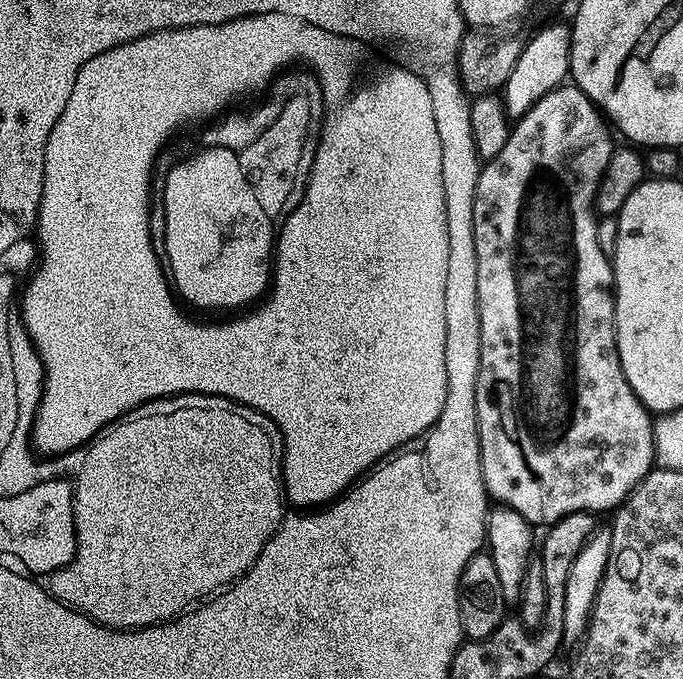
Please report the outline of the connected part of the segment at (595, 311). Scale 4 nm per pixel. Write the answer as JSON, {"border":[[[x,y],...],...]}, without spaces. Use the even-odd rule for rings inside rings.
{"border":[[[564,82],[559,87],[546,93],[544,97],[538,99],[538,102],[534,102],[524,116],[521,116],[512,124],[512,132],[508,135],[506,146],[502,146],[501,152],[494,154],[494,158],[481,167],[478,174],[478,186],[474,190],[472,221],[474,222],[474,250],[478,254],[478,310],[480,311],[480,333],[482,334],[480,369],[478,370],[478,382],[476,383],[476,405],[478,406],[478,422],[480,423],[480,465],[484,475],[484,487],[487,488],[489,497],[497,505],[513,508],[518,514],[522,514],[522,518],[526,518],[528,523],[533,526],[539,526],[539,524],[550,526],[554,521],[566,518],[566,514],[574,514],[575,512],[601,514],[600,512],[609,511],[608,513],[611,513],[623,504],[625,498],[640,485],[642,478],[646,478],[646,474],[651,472],[656,464],[656,447],[654,446],[654,434],[652,433],[654,416],[653,413],[649,412],[645,404],[636,397],[630,382],[626,382],[626,374],[622,370],[622,362],[618,354],[618,346],[616,345],[616,293],[612,283],[612,261],[606,248],[600,245],[600,236],[596,233],[596,220],[598,220],[597,213],[594,211],[596,192],[599,190],[603,174],[607,170],[607,164],[610,162],[614,151],[612,136],[608,133],[608,128],[610,129],[609,121],[602,115],[601,109],[593,104],[592,99],[582,89],[577,88],[575,84]]]}

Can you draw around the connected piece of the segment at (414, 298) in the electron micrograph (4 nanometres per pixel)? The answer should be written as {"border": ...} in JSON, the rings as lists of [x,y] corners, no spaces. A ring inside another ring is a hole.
{"border":[[[270,7],[246,10],[242,14],[229,16],[221,24],[199,24],[189,28],[167,28],[161,32],[151,32],[90,58],[90,62],[78,70],[78,78],[74,78],[74,90],[70,90],[70,99],[66,102],[66,110],[62,110],[58,122],[54,122],[54,130],[50,130],[50,138],[46,142],[42,186],[45,199],[41,212],[44,267],[36,280],[33,280],[33,286],[28,289],[28,299],[24,299],[25,304],[20,307],[24,326],[46,372],[40,405],[32,423],[30,443],[37,453],[51,458],[72,452],[88,443],[110,421],[139,405],[153,403],[165,396],[200,392],[203,396],[225,396],[227,400],[237,400],[247,408],[266,414],[276,423],[280,435],[285,436],[288,443],[288,492],[292,492],[292,500],[300,500],[300,504],[312,504],[312,500],[324,500],[324,496],[332,496],[332,492],[336,492],[344,480],[352,480],[360,468],[371,469],[397,450],[411,445],[415,436],[423,437],[435,424],[446,402],[446,258],[450,258],[450,242],[446,234],[446,198],[442,190],[442,142],[438,138],[438,126],[434,123],[434,102],[430,90],[426,90],[426,82],[387,59],[375,60],[368,52],[371,52],[370,46],[363,34],[337,31],[334,26],[309,22],[308,16],[290,14],[288,7]],[[190,178],[202,178],[202,186],[190,186]],[[292,228],[296,232],[304,231],[304,236],[292,240]]]}

